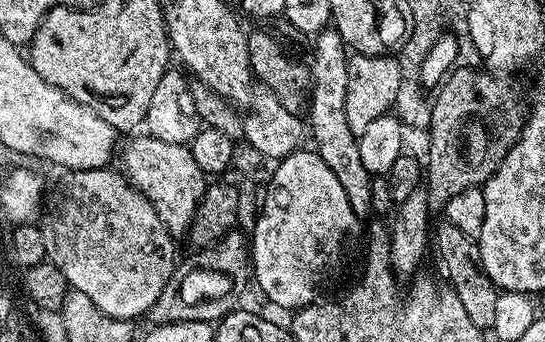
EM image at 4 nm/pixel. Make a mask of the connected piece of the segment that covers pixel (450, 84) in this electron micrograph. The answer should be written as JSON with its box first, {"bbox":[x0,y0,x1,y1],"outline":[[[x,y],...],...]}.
{"bbox":[424,67,528,210],"outline":[[[455,67],[442,80],[437,89],[438,97],[432,100],[430,136],[430,161],[424,166],[424,187],[430,197],[430,207],[434,210],[445,209],[446,204],[460,191],[485,185],[487,180],[504,162],[508,150],[517,142],[528,115],[527,101],[522,101],[522,92],[510,80],[481,72],[478,68]]]}

